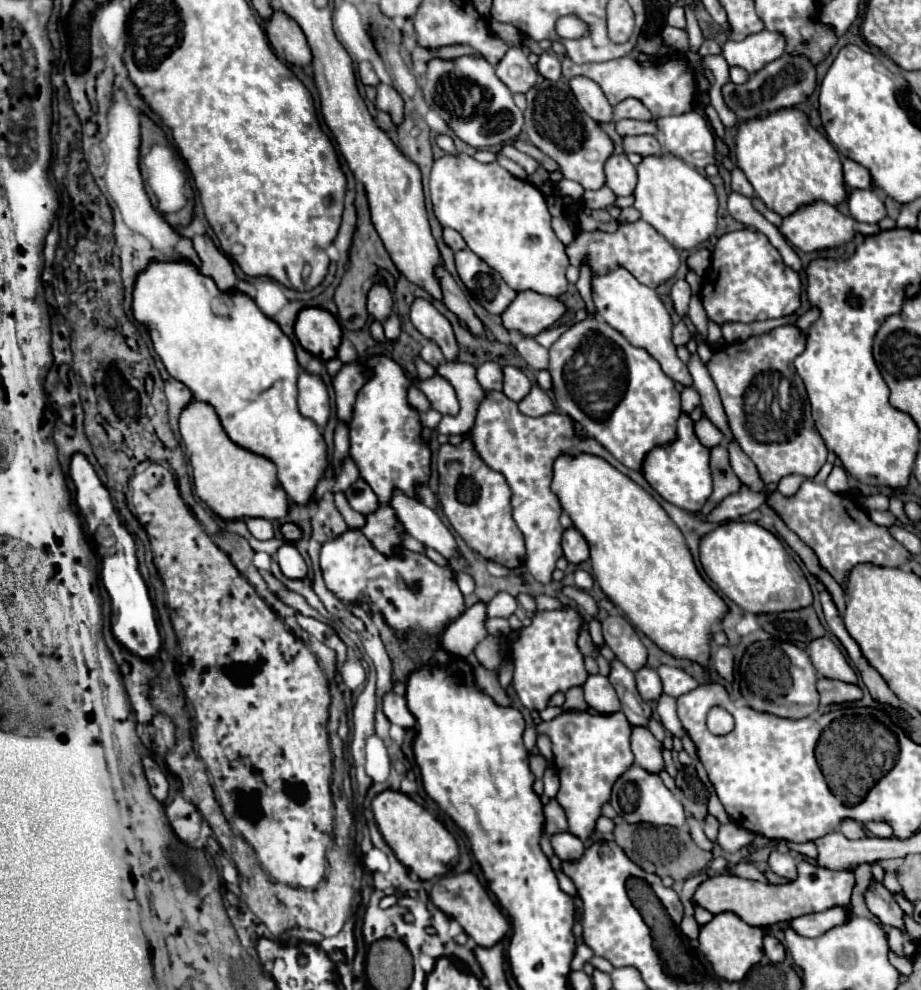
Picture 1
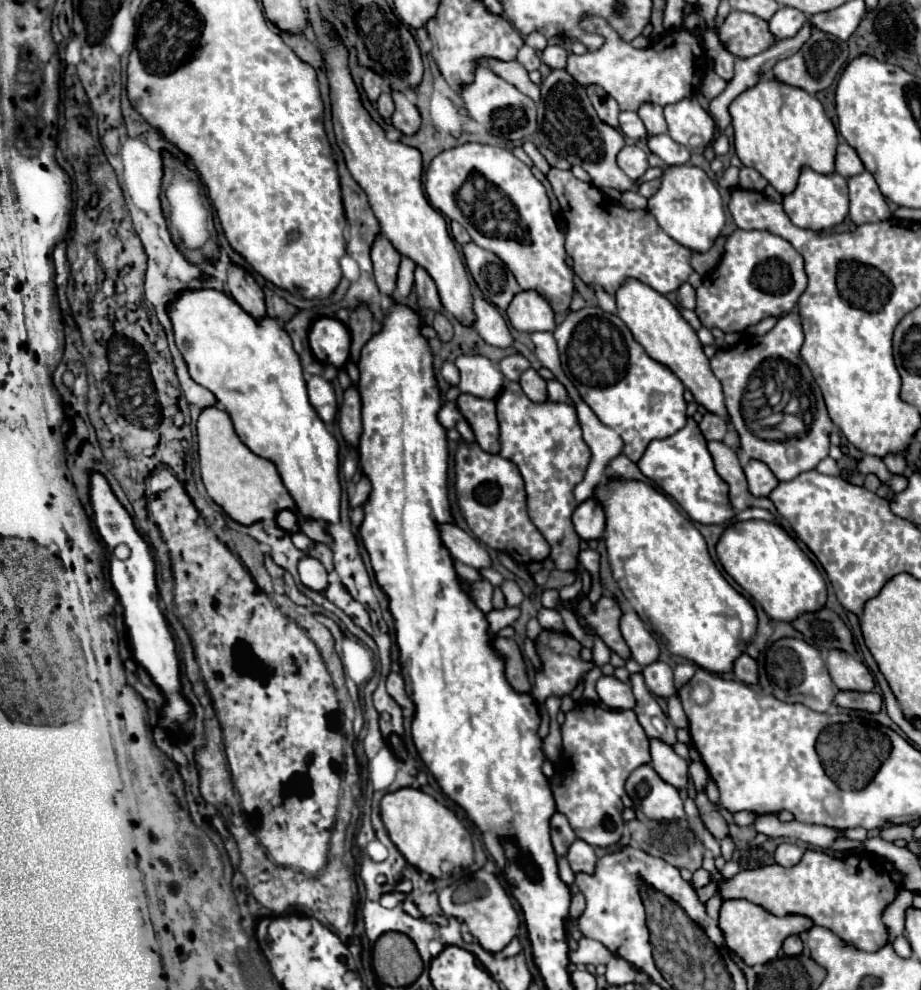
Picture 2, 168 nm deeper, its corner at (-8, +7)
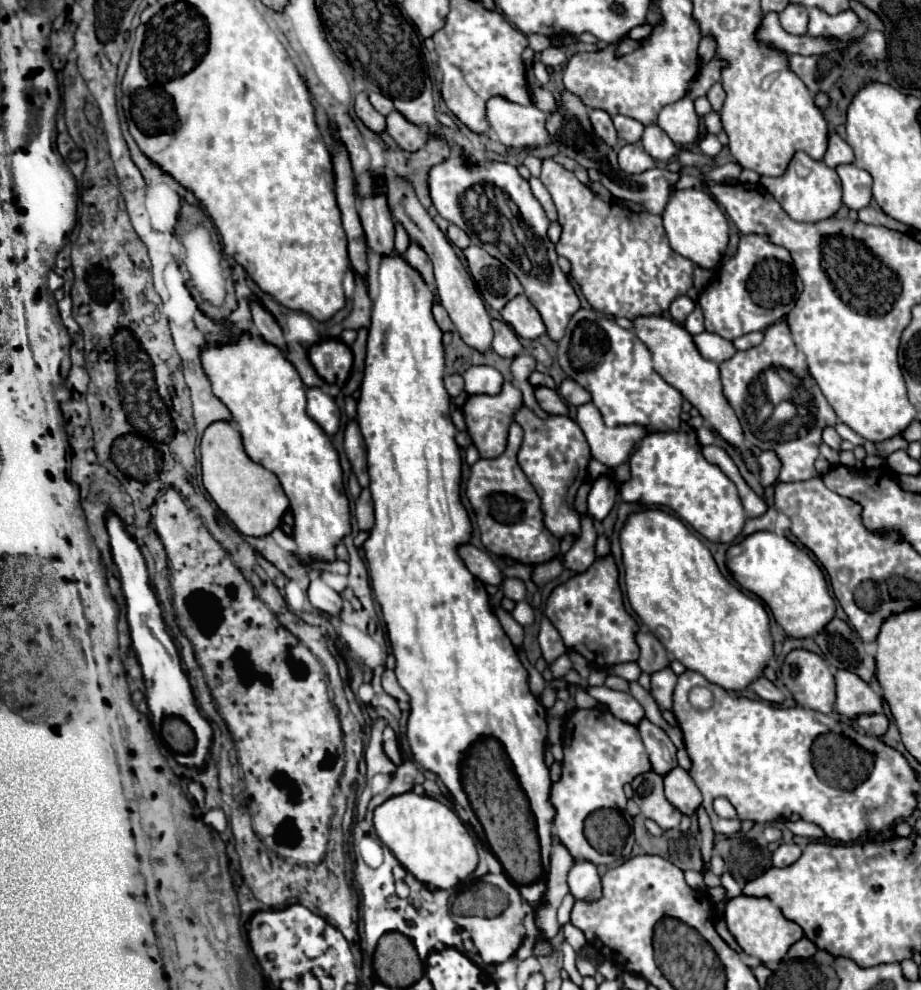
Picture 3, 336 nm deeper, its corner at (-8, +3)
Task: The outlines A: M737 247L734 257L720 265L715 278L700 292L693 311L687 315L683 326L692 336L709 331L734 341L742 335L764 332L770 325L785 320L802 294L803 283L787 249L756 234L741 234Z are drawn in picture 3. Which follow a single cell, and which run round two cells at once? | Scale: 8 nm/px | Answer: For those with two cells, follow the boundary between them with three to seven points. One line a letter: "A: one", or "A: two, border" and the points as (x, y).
A: two, border (696, 302), (702, 311), (705, 330)

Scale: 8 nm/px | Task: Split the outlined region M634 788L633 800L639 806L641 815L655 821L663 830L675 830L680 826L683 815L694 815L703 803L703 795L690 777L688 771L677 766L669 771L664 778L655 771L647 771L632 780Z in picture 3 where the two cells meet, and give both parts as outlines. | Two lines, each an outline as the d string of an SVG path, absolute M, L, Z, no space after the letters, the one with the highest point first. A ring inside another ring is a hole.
M677 766L663 778L665 796L682 815L694 815L703 803L703 795L688 771Z
M647 771L632 780L633 800L639 806L641 815L655 821L663 830L675 830L680 826L682 813L668 802L665 796L663 777L655 771Z

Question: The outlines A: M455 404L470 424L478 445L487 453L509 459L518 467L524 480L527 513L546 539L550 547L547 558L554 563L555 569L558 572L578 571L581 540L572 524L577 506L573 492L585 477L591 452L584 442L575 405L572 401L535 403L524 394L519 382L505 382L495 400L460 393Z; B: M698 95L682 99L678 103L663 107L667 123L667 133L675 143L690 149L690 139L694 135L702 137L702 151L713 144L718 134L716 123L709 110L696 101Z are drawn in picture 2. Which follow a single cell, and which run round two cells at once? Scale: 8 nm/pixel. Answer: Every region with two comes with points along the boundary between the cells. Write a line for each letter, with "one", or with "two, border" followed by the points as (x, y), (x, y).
A: two, border (495, 400), (498, 427), (499, 453)
B: one

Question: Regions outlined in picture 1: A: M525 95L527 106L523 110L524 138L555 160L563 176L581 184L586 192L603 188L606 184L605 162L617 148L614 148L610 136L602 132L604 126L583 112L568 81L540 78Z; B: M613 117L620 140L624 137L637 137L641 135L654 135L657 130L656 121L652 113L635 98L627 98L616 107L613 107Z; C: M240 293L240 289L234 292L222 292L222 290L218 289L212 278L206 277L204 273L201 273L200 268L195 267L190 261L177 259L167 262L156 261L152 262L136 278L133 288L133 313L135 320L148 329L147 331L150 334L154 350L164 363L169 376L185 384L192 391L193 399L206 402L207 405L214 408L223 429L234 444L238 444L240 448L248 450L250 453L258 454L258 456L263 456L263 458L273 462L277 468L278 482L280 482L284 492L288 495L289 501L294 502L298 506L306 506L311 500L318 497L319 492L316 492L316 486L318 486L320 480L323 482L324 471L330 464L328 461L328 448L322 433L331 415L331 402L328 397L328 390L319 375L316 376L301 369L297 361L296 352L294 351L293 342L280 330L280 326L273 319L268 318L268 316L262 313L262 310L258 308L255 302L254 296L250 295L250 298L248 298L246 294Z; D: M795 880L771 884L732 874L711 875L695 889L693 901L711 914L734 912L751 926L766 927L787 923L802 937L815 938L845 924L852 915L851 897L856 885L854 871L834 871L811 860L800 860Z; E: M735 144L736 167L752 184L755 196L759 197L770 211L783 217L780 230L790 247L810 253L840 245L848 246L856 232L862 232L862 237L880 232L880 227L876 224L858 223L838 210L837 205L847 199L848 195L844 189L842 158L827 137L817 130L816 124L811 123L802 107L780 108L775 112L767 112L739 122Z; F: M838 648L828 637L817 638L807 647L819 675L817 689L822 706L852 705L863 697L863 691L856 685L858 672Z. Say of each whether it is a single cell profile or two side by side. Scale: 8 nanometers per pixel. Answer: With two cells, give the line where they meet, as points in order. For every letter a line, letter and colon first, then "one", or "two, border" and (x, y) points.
A: one
B: two, border (652, 119), (618, 118), (616, 120)
C: two, border (302, 370), (296, 380), (297, 407), (303, 415), (309, 417), (321, 430)
D: two, border (849, 916), (842, 907), (835, 905), (823, 911), (805, 913), (794, 917), (788, 923)
E: two, border (836, 206), (823, 199), (816, 199), (809, 203), (804, 203), (794, 211), (782, 216)
F: two, border (819, 677), (828, 677), (855, 685)

